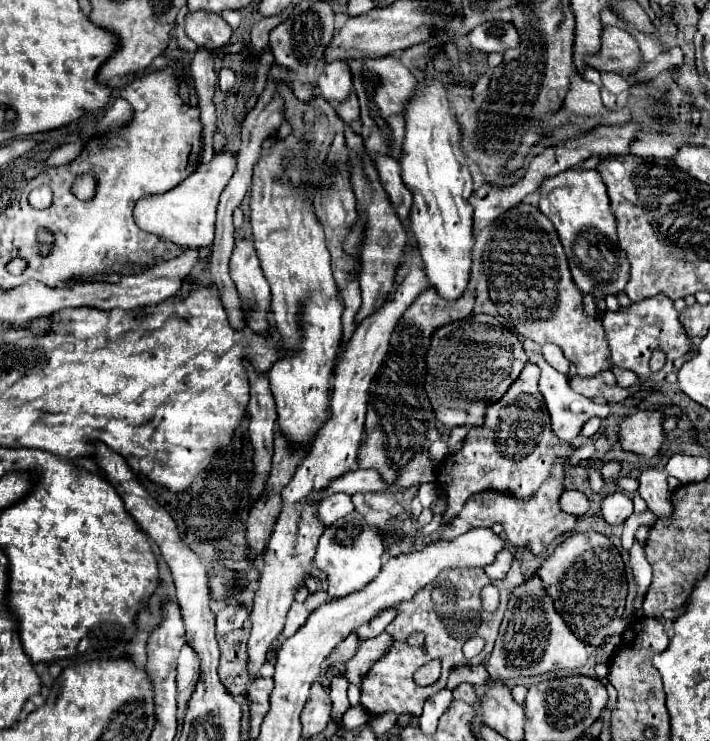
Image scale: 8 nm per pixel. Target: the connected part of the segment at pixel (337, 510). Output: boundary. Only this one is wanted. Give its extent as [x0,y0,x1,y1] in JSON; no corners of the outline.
[317,494,353,526]

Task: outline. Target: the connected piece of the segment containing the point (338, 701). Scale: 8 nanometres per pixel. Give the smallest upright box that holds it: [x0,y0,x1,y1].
[329,674,349,722]

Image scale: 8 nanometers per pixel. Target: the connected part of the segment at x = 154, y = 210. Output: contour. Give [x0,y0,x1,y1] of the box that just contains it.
[135,150,237,248]

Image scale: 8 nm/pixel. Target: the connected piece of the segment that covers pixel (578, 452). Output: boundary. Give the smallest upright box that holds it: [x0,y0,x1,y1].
[571,442,595,464]

